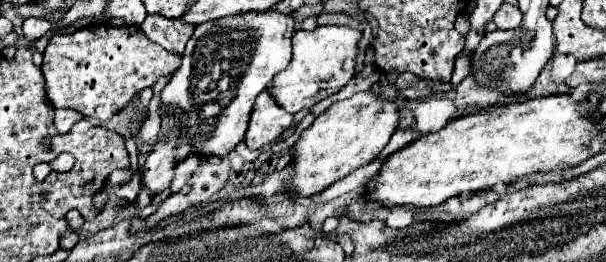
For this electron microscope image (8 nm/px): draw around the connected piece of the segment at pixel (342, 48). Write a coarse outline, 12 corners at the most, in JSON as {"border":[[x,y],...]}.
{"border":[[317,26],[293,34],[293,58],[269,94],[297,114],[339,92],[361,32]]}

